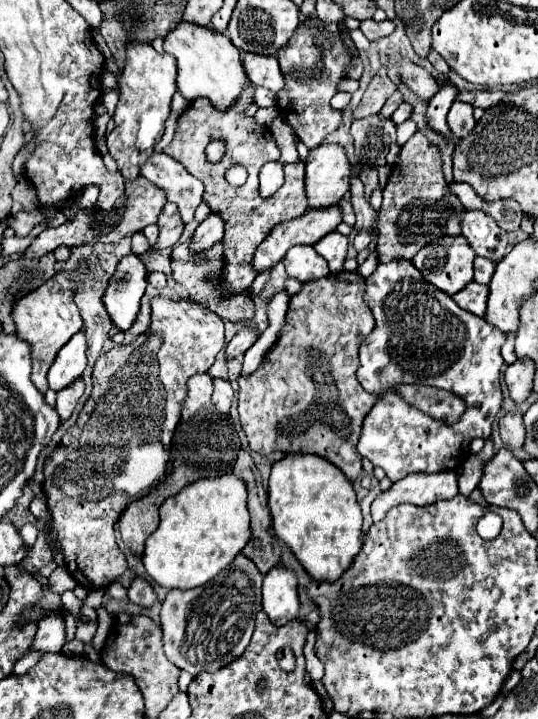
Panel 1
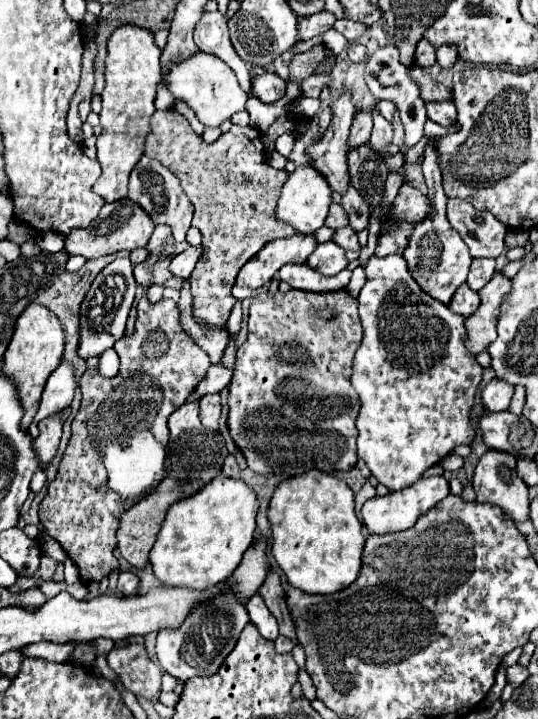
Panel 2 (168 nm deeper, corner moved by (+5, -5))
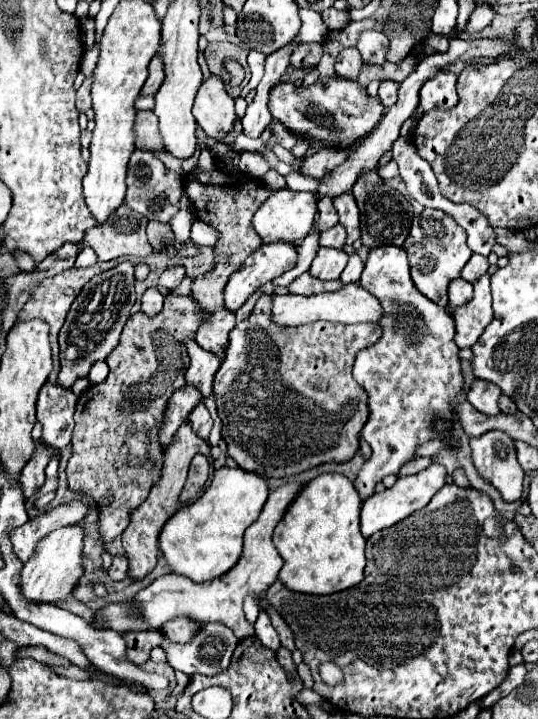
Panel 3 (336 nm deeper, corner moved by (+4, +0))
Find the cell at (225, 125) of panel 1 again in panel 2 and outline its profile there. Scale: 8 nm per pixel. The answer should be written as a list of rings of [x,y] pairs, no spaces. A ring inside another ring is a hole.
[[[174,108],[164,110],[164,112],[156,110],[150,118],[150,134],[146,136],[144,154],[150,158],[156,158],[174,176],[178,176],[186,196],[190,198],[190,202],[194,206],[192,226],[198,228],[204,238],[204,242],[202,242],[204,252],[188,280],[192,298],[194,298],[192,316],[198,324],[204,324],[204,326],[224,326],[226,324],[226,320],[232,312],[232,306],[236,304],[236,298],[232,296],[232,286],[234,286],[238,270],[256,252],[260,252],[268,242],[296,234],[288,224],[276,220],[276,216],[274,216],[274,208],[276,208],[280,190],[288,176],[284,170],[274,170],[266,164],[264,144],[260,138],[262,138],[260,132],[252,126],[246,126],[246,128],[232,126],[230,132],[222,134],[214,144],[206,144],[202,140],[202,136],[192,132],[188,120],[184,116],[180,116]]]

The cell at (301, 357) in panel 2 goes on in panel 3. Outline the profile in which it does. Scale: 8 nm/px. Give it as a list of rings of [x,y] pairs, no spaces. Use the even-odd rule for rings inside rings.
[[[261,295],[249,319],[235,325],[223,365],[215,375],[217,409],[223,421],[223,439],[229,455],[245,471],[261,477],[291,477],[323,463],[345,463],[359,451],[359,431],[367,421],[367,393],[351,377],[355,355],[371,347],[381,329],[377,323],[311,323],[279,327],[271,321],[273,295]]]

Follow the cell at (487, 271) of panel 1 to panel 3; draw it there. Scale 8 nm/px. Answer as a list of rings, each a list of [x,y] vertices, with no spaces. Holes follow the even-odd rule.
[[[473,253],[471,255],[471,259],[467,261],[467,267],[463,269],[463,279],[465,281],[469,281],[469,283],[473,283],[473,281],[477,281],[481,275],[485,275],[489,271],[489,261],[487,261],[487,257],[485,255],[479,255],[479,253]]]

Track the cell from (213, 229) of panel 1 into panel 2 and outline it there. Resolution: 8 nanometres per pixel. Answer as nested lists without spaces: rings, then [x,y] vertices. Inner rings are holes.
[[[190,246],[182,254],[174,256],[172,262],[170,262],[170,268],[168,268],[170,274],[176,276],[176,278],[188,280],[192,270],[194,270],[194,266],[196,266],[196,262],[198,262],[198,258],[200,258],[200,254],[202,254],[202,246]]]

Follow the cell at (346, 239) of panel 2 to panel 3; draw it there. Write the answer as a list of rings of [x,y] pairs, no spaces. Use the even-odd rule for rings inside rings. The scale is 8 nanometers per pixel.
[[[337,223],[337,225],[333,225],[331,229],[327,229],[327,231],[323,231],[321,233],[321,239],[319,239],[319,245],[323,245],[323,247],[343,247],[345,245],[345,229],[343,229],[343,225],[341,223]]]

